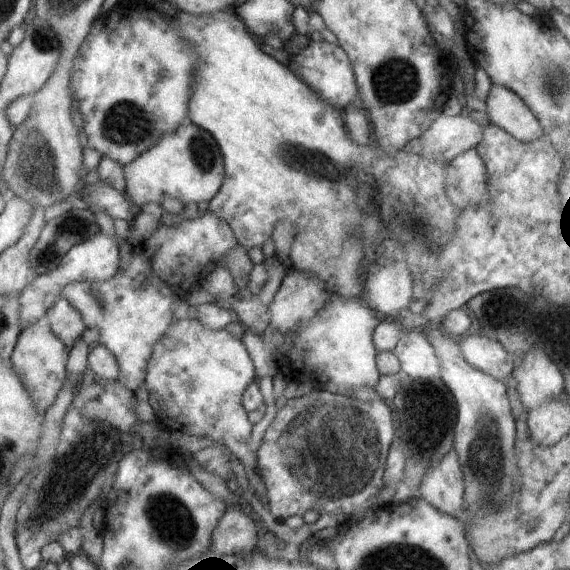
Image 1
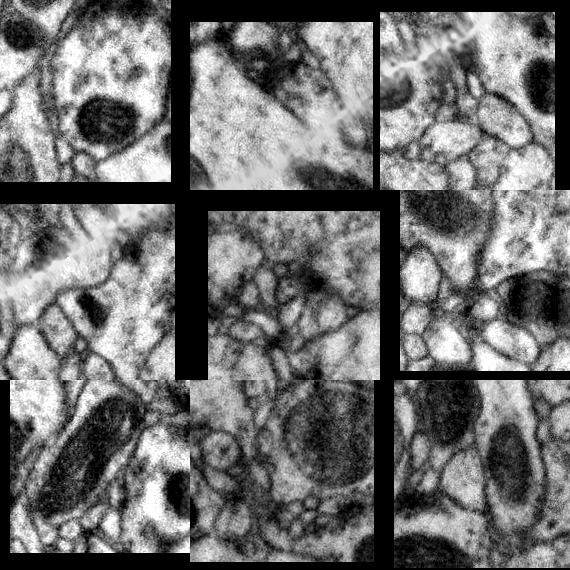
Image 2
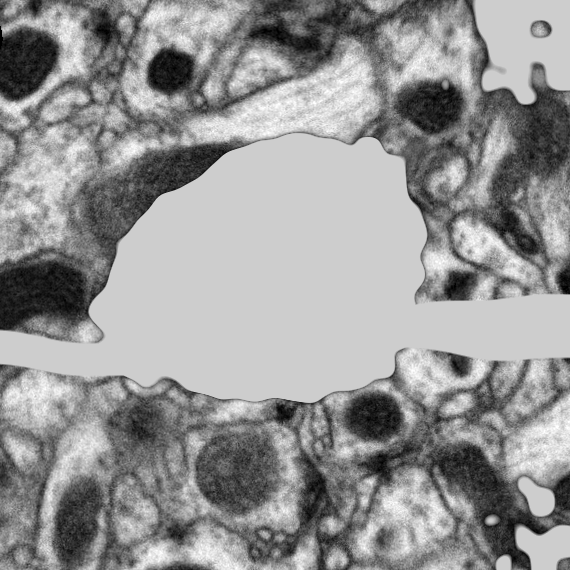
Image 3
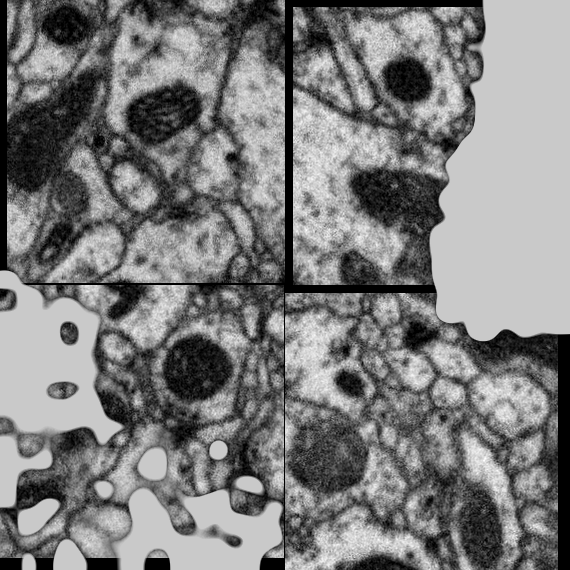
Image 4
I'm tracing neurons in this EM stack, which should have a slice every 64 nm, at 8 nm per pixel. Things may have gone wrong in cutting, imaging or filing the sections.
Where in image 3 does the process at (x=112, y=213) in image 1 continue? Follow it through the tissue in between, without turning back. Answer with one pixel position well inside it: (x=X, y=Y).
(x=442, y=184)

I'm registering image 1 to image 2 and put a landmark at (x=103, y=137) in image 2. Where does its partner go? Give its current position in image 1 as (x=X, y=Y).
(x=130, y=140)

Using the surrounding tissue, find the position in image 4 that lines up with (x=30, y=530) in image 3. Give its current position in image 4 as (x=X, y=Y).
(x=523, y=518)

